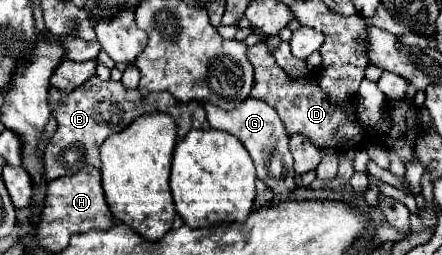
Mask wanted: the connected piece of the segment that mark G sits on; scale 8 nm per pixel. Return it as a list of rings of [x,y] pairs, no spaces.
[[[246,98],[238,106],[234,106],[232,110],[222,110],[222,108],[212,106],[208,102],[204,102],[202,106],[206,110],[206,116],[208,116],[208,122],[210,122],[212,128],[230,132],[244,144],[244,148],[248,150],[248,154],[254,160],[258,178],[264,180],[264,184],[278,198],[284,198],[290,190],[296,188],[296,174],[294,174],[294,168],[292,168],[294,160],[292,160],[290,150],[288,150],[290,138],[288,138],[282,122],[280,122],[276,110],[270,104],[266,104],[264,100],[258,100],[258,98]]]

